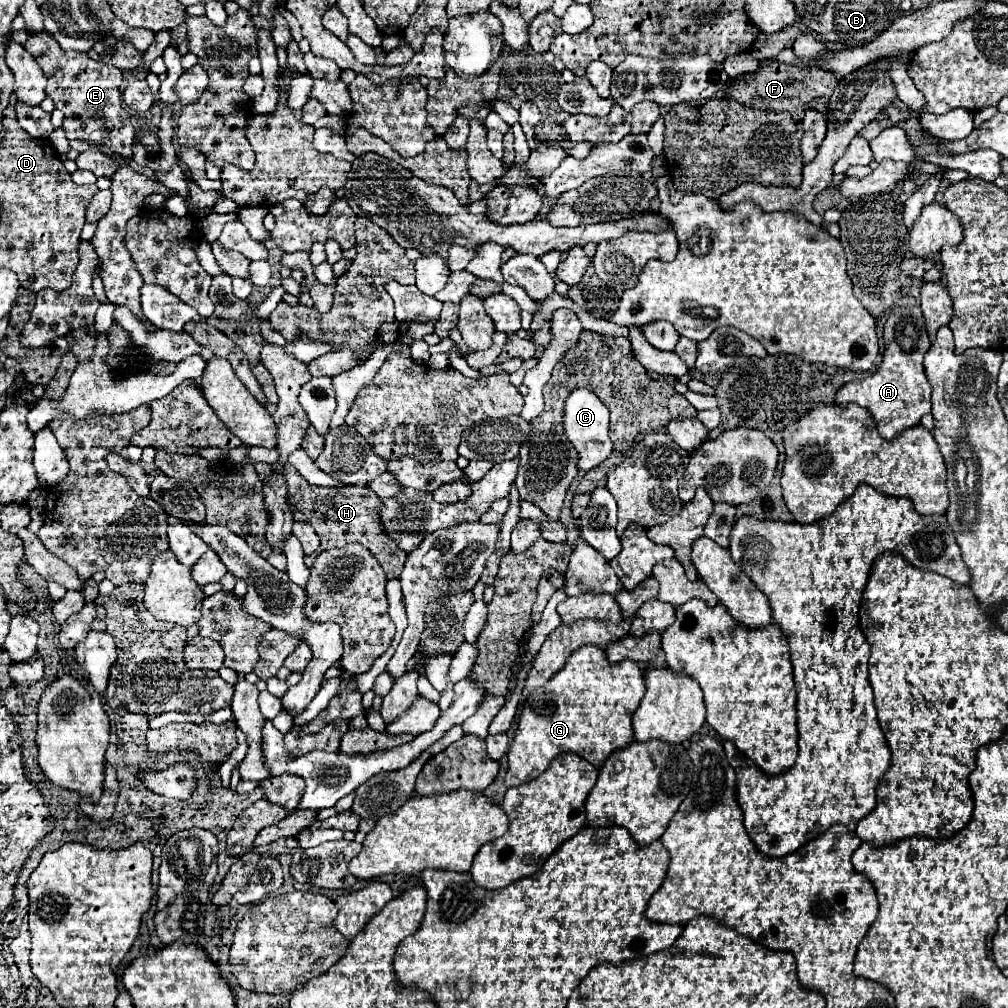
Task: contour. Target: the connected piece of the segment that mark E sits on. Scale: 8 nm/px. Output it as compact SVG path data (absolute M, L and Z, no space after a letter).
M49 32L31 34L25 48L29 54L35 56L37 64L43 68L47 76L47 88L45 88L47 96L51 96L55 108L59 108L65 114L63 128L67 132L67 138L97 142L103 144L105 150L111 154L121 154L125 160L133 158L131 144L135 138L135 128L133 124L125 122L129 112L121 108L123 72L109 64L97 62L83 52L63 50L57 44L57 40L49 36Z

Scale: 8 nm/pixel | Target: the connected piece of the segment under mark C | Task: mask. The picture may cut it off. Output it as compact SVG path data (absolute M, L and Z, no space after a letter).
M573 390L569 398L565 400L565 416L563 416L563 426L569 442L575 446L579 452L579 468L581 470L591 470L599 466L603 460L607 460L613 452L613 442L609 438L609 410L607 406L589 390Z

